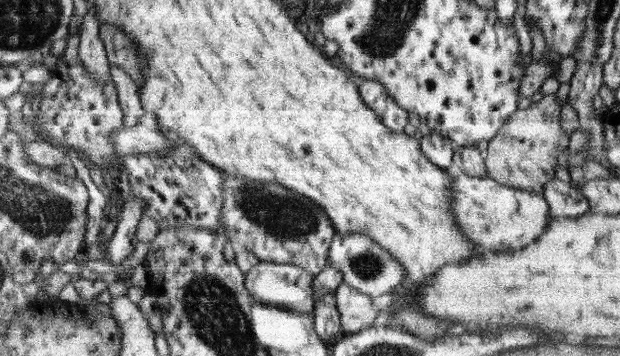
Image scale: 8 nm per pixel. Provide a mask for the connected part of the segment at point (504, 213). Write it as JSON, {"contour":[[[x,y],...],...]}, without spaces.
{"contour":[[[453,170],[453,212],[465,233],[480,249],[497,252],[524,249],[539,241],[551,223],[551,207],[544,195],[508,187],[492,177],[470,177],[463,171]]]}

